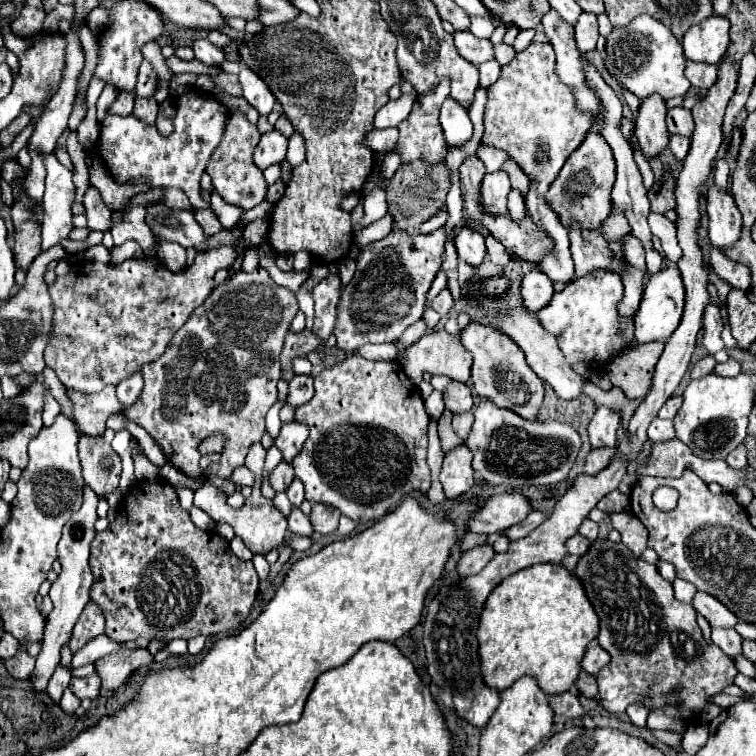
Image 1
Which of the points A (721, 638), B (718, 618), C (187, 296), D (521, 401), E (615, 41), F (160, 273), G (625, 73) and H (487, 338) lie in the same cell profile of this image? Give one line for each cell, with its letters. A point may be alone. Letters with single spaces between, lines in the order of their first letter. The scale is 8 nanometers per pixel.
A
B
C F
D H
E G

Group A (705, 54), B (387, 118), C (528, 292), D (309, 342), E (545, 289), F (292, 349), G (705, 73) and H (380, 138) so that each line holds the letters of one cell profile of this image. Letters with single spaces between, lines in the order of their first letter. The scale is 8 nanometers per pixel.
A
B
C E
D F
G
H

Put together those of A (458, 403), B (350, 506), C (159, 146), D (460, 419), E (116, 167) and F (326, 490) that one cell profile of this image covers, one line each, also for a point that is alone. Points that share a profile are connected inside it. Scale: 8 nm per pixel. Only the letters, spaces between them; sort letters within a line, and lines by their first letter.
A
B F
C E
D

